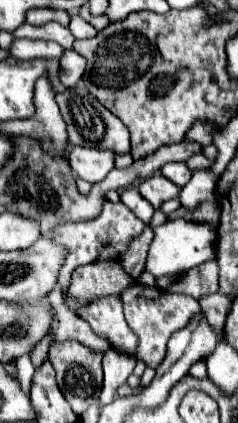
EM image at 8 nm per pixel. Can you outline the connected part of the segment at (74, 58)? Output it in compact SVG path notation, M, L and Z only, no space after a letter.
M67 50L61 58L61 82L65 88L73 88L85 74L87 60L75 50Z

